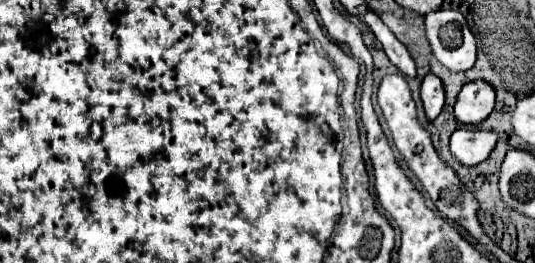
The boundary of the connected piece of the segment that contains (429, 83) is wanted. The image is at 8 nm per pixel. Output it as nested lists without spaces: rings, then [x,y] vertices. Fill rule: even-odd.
[[[427,74],[423,78],[421,84],[421,100],[423,100],[423,108],[425,108],[425,116],[429,122],[433,122],[445,102],[445,94],[443,94],[443,84],[435,74]]]

